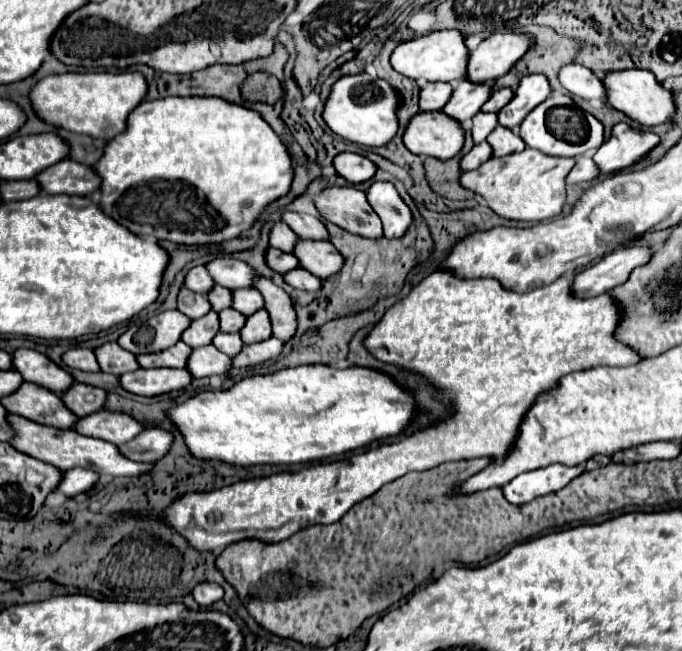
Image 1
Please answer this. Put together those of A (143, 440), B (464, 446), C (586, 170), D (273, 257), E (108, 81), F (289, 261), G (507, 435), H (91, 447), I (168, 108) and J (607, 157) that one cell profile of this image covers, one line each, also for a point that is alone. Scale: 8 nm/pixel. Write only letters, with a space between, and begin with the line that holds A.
A
B G
C
D F
E
H
I
J

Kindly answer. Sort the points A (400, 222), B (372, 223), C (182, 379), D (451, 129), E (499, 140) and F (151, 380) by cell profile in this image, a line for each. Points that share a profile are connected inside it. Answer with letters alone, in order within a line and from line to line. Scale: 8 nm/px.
A
B
C F
D
E

